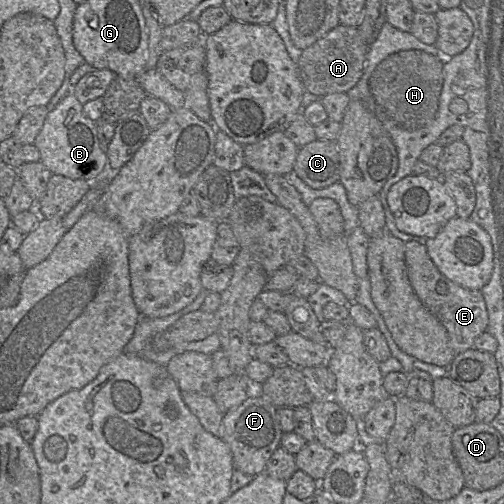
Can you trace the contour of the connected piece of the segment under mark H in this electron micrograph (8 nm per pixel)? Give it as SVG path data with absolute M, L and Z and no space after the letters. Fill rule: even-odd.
M417 49L402 50L382 60L368 79L368 102L351 100L341 121L336 139L340 162L339 182L344 186L349 202L358 207L372 196L379 196L384 184L395 174L398 167L396 148L381 121L393 121L404 129L426 126L436 115L443 85L443 66L447 57L433 55Z

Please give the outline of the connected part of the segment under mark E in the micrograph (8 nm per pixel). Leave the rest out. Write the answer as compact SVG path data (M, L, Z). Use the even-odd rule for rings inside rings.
M408 241L405 242L404 245L407 276L416 297L443 325L455 353L471 348L475 338L487 330L487 308L481 291L462 287L443 276L430 259L423 242Z

